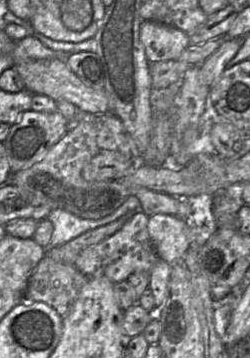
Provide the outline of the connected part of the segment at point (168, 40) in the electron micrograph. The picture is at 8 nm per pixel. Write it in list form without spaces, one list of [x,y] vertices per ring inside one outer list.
[[[142,20],[140,41],[149,63],[178,60],[190,45],[189,34],[162,23]]]

